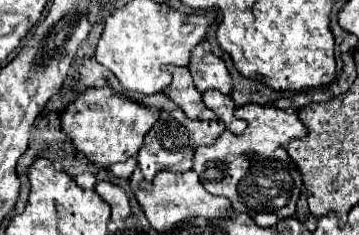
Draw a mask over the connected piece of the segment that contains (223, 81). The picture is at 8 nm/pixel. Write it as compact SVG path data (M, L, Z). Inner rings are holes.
M198 45L192 51L188 71L192 73L194 85L198 91L208 91L208 89L218 89L224 95L230 95L232 91L232 77L226 69L226 63L216 57L212 51L206 51L202 45Z

